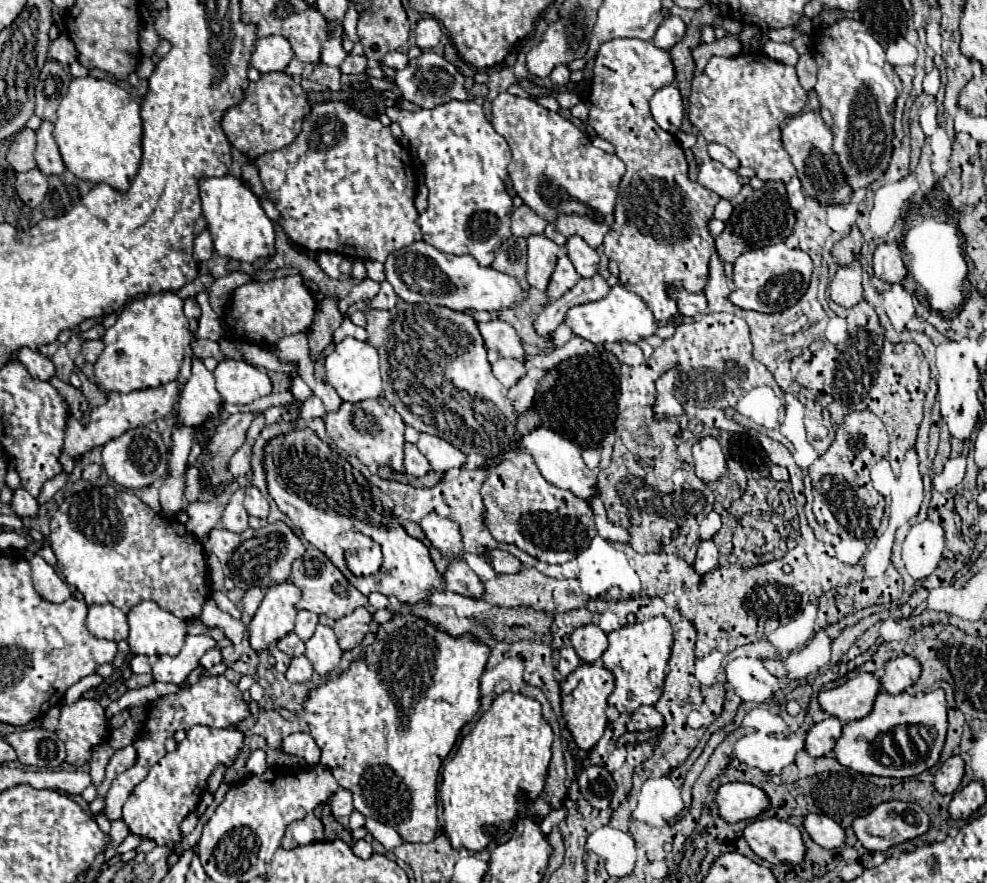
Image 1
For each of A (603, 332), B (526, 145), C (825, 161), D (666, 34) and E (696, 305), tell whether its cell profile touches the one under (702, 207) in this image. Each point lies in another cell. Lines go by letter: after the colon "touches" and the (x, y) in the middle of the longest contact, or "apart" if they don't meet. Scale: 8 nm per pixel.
A: touches (643, 301)
B: touches (616, 195)
C: apart
D: touches (659, 47)
E: touches (674, 296)

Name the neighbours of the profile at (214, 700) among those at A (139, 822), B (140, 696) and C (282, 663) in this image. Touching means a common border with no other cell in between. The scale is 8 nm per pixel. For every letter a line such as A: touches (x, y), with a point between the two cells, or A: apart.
A: touches (138, 783)
B: touches (165, 696)
C: apart

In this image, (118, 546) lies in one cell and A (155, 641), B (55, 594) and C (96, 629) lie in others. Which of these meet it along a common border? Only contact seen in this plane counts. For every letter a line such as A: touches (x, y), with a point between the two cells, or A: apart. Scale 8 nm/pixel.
A: touches (160, 606)
B: touches (61, 576)
C: touches (112, 604)

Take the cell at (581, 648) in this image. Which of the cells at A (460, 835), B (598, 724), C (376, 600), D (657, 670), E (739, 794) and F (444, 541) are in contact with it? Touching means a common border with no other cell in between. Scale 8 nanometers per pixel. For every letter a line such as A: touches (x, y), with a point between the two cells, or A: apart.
A: apart
B: touches (591, 663)
C: apart
D: touches (606, 647)
E: apart
F: apart

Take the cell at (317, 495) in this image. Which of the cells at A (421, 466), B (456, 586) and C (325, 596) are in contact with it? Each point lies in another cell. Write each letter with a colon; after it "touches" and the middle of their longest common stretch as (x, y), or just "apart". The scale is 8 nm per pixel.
A: apart
B: touches (443, 580)
C: touches (339, 570)

